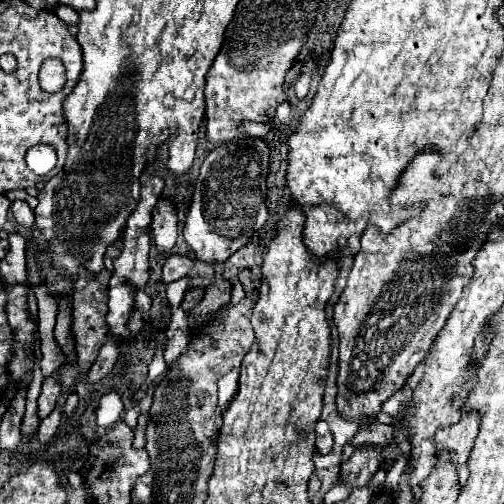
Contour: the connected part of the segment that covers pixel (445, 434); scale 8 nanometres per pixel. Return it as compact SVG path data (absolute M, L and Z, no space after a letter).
M472 410L464 412L458 420L458 424L454 426L448 426L448 428L440 428L436 430L436 448L448 448L450 454L452 454L452 462L456 464L456 470L458 470L458 478L460 478L460 484L464 484L464 480L468 478L468 468L466 468L466 458L468 458L468 452L472 448L472 442L478 434L478 428L480 428L480 416Z

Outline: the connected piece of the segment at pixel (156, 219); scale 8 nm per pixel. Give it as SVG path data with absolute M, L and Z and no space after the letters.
M160 198L152 214L152 238L158 252L170 252L176 246L176 212L170 200Z

